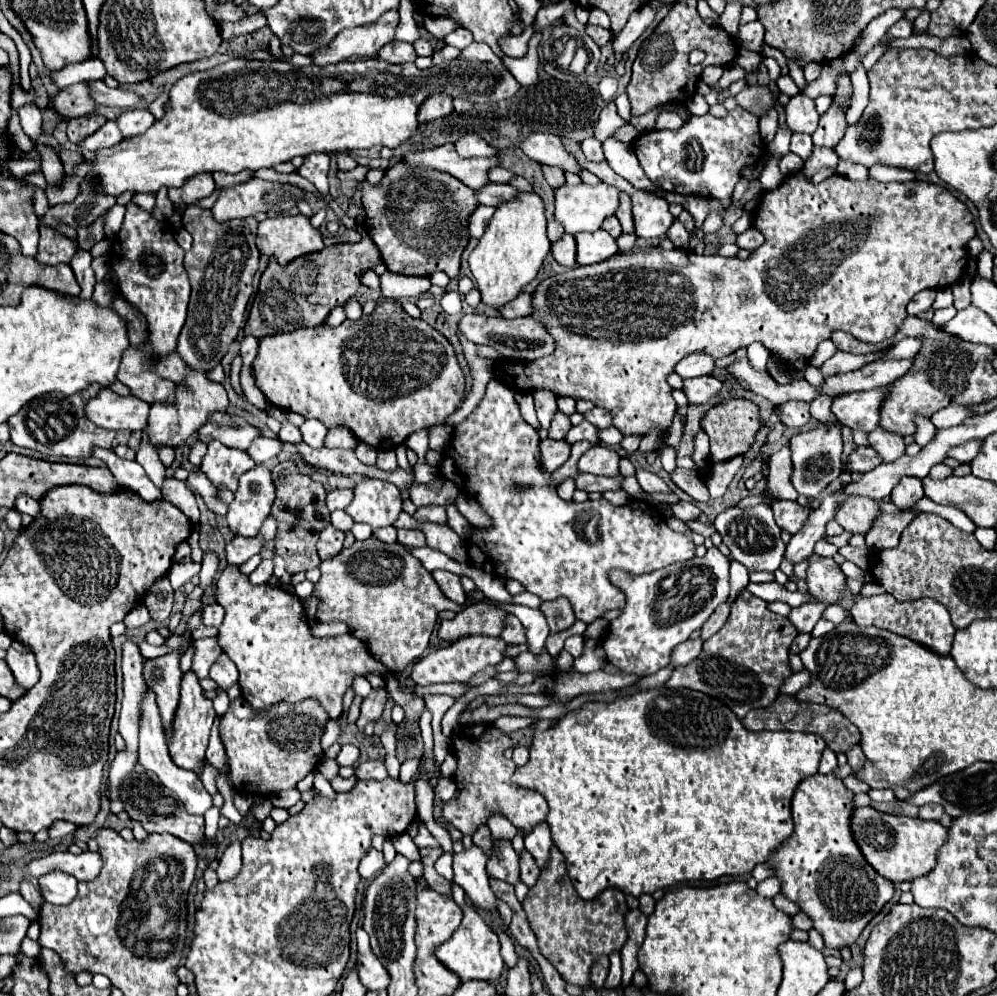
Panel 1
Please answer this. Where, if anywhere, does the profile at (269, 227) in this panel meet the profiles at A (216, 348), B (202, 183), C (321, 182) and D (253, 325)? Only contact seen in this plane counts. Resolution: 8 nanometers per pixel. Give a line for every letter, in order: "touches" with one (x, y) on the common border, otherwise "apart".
A: touches (256, 240)
B: apart
C: apart
D: touches (294, 258)

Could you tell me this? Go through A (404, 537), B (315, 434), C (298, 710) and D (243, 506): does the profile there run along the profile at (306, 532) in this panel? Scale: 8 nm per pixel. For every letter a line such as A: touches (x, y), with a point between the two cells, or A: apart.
A: apart
B: apart
C: apart
D: touches (274, 492)

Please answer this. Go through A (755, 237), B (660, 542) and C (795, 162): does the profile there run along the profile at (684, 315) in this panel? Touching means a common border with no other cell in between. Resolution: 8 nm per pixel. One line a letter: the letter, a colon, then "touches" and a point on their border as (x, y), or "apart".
A: touches (763, 236)
B: touches (505, 384)
C: touches (792, 173)

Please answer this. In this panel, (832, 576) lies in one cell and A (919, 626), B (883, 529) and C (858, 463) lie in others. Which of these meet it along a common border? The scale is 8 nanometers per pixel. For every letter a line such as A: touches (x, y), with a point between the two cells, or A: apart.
A: touches (851, 608)
B: apart
C: apart

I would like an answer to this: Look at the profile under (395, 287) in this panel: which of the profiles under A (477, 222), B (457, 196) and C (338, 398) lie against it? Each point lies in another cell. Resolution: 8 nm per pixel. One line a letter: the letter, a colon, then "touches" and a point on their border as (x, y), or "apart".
A: apart
B: touches (406, 274)
C: touches (391, 299)

